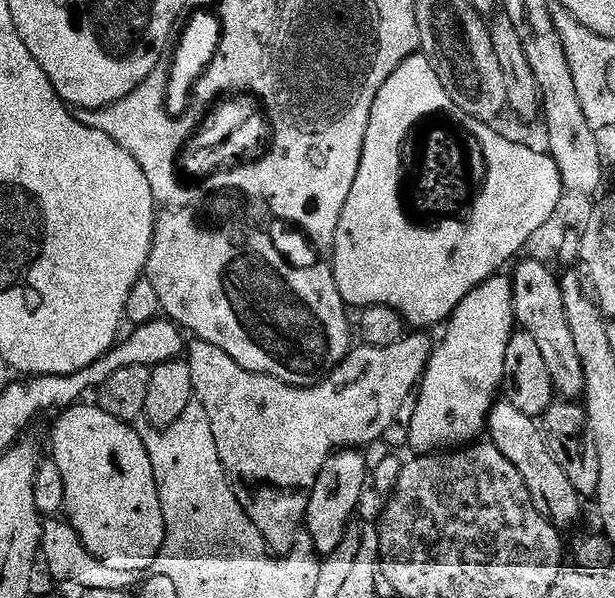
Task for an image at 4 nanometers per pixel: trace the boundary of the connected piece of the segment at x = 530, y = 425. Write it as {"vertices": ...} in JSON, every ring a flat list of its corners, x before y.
{"vertices":[[502,398,490,409,488,417,488,436,492,443,520,470,520,478,524,478,524,486,528,486,528,494,532,494,532,503,540,514,547,516,551,524,563,526,562,524,574,524,582,516,583,497,572,486,566,469,550,453,546,445,546,437,542,429,536,423,535,417,516,410,510,401]]}

